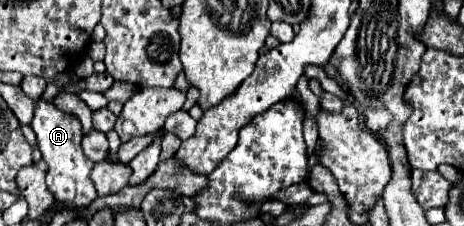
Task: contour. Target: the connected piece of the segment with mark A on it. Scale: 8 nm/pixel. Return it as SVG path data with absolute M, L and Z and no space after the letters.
M36 100L36 110L32 118L32 130L38 138L38 150L42 152L42 158L48 162L48 174L46 174L46 184L48 190L54 192L58 204L64 204L68 208L76 206L88 206L98 194L94 188L94 182L90 180L90 172L94 168L94 162L88 160L88 156L82 152L82 124L80 120L70 114L60 110L54 100Z

